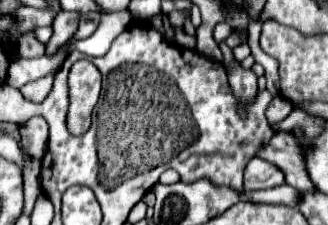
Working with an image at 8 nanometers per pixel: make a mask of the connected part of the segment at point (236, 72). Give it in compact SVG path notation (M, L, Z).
M230 62L226 66L228 70L228 78L230 78L230 86L234 90L234 94L242 100L242 102L248 102L248 98L254 98L256 92L258 92L258 86L256 86L256 74L248 68L242 68L240 62Z

